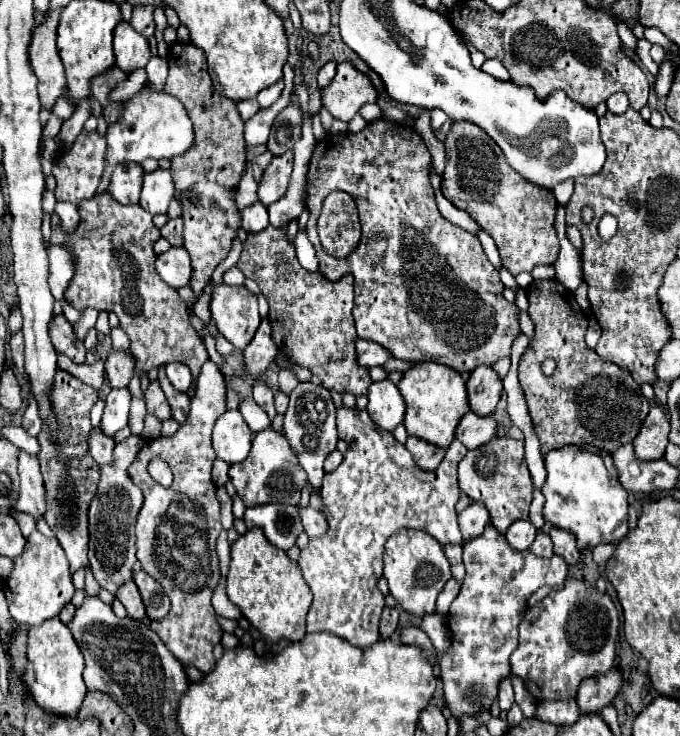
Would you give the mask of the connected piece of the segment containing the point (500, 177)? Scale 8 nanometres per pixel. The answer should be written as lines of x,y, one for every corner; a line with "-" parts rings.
455,121
445,139
447,165
443,173
441,193
455,207
467,211
481,229
485,229
501,255
503,267
517,275
531,271
535,265
553,265
559,253
559,241
553,229
557,201
551,191
525,181
505,161
497,143
477,125

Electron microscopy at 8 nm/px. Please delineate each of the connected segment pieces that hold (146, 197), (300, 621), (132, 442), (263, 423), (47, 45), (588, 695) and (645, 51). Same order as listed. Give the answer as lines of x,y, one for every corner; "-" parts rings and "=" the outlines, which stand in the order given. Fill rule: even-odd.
155,169
143,175
143,189
139,205
149,211
151,215
167,213
167,207
173,199
173,179
171,173
165,169
=
257,527
231,545
227,595
269,643
281,639
301,641
305,637
305,617
311,607
311,591
303,581
299,565
291,561
285,551
273,547
=
127,437
113,449
113,465
99,467
101,479
97,483
97,495
89,507
89,567
99,585
115,593
127,579
131,579
131,567
135,559
135,519
143,503
141,489
129,479
127,469
141,449
141,437
-
139,447
139,449
137,449
=
251,397
243,399
241,405
239,405
239,409
241,409
241,413
243,413
245,423
249,425
249,429
251,429
253,433
259,433
259,431
263,431
263,429
267,429
267,427
271,425
267,413
265,413
=
53,9
49,19
33,29
33,39
29,45
29,63
37,75
37,89
39,101
43,109
53,109
55,101
63,95
65,89
65,71
63,63
57,55
57,41
55,29
61,9
=
615,667
605,675
585,679
575,697
579,713
599,713
615,699
617,691
621,689
621,683
621,671
=
637,39
637,49
635,49
637,57
641,59
641,63
649,69
649,73
655,77
657,75
657,63
649,57
649,41
647,39

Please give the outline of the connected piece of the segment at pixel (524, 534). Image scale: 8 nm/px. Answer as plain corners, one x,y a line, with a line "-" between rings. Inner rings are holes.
525,519
515,521
515,523
507,529
507,533
505,533
509,545
511,545
513,549
517,549
517,551
529,549
531,543
533,543
533,539
535,539
535,535
537,535
537,529
531,525
531,521
525,521

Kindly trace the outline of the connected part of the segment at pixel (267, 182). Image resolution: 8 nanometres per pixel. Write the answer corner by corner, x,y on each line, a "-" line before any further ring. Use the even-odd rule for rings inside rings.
285,151
285,155
281,157
273,157
269,167
265,169
265,177
259,183
257,195
259,201
265,203
265,207
269,207
271,203
275,203
277,199
281,199
287,191
287,183
291,177
291,169
293,169
293,153

